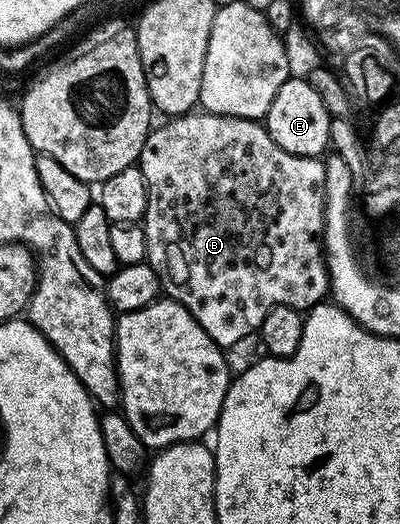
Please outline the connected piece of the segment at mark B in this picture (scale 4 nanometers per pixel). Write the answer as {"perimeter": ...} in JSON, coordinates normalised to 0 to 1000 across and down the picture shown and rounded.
{"perimeter":[[[473,214],[418,227],[413,240],[393,239],[370,250],[370,265],[345,303],[355,336],[370,353],[370,395],[360,406],[355,437],[360,437],[360,485],[368,504],[385,511],[400,536],[403,555],[428,574],[455,580],[495,611],[495,618],[553,664],[590,660],[608,645],[643,635],[655,611],[665,611],[665,595],[688,584],[723,584],[753,595],[813,574],[825,561],[820,536],[820,504],[810,489],[810,353],[815,328],[810,309],[798,300],[768,302],[715,290],[675,260],[668,239],[628,225],[588,225],[563,218],[518,214]]]}

